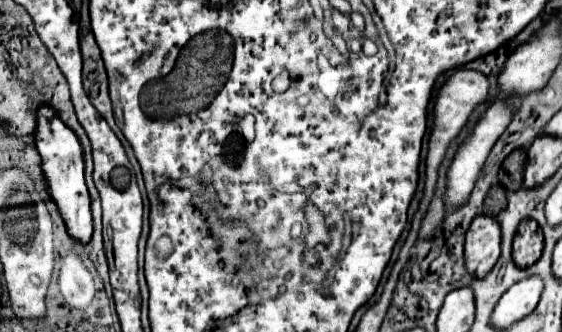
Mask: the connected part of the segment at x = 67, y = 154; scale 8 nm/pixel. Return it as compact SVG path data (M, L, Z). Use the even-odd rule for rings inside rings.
M40 105L36 111L36 147L42 155L42 169L46 171L46 181L50 187L50 197L56 201L64 223L68 227L68 233L88 243L92 237L92 215L90 215L90 195L84 183L84 155L82 145L76 137L76 133L62 123L62 119L56 115L56 111L50 105Z

